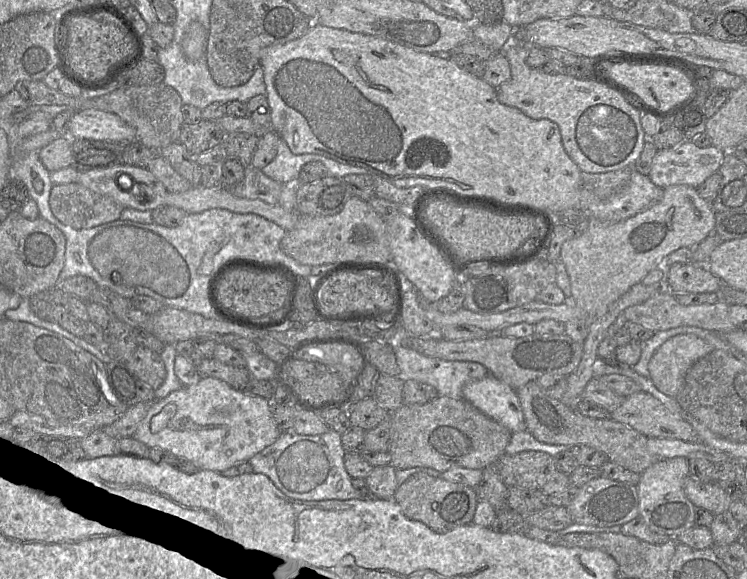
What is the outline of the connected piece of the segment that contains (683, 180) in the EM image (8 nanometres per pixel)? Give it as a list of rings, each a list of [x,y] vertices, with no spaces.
[[[684,140],[672,148],[658,150],[648,176],[662,189],[672,185],[697,188],[718,171],[723,158],[724,152],[713,145],[699,148],[692,140]]]

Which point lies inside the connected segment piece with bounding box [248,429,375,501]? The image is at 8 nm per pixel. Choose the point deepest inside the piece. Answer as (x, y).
(303, 467)

